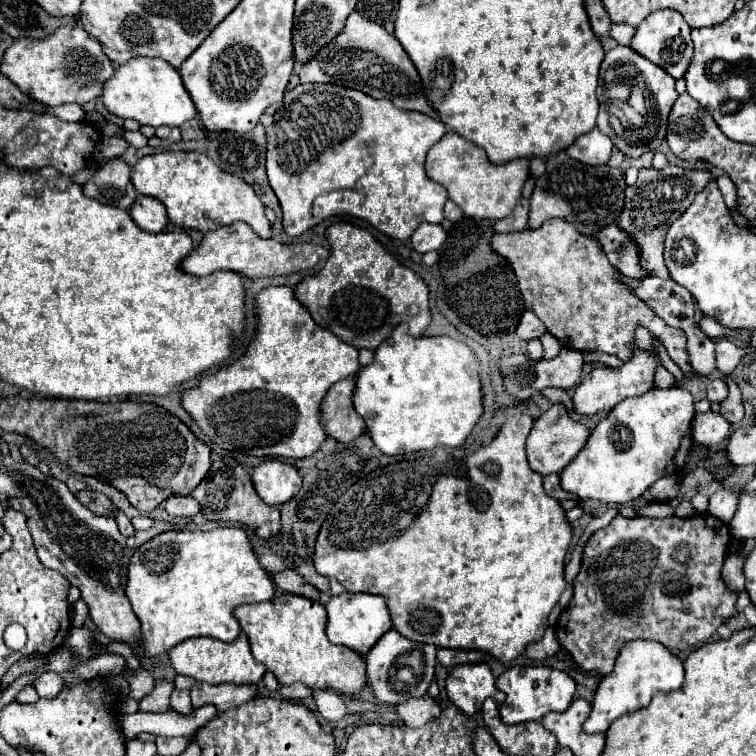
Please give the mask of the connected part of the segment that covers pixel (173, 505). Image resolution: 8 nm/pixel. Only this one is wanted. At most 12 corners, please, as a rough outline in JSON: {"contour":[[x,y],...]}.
{"contour":[[173,494],[165,502],[169,516],[195,516],[201,506],[191,496]]}

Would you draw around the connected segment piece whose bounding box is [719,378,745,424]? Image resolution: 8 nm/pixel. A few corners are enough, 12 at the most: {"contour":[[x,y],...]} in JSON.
{"contour":[[733,378],[727,380],[729,396],[719,412],[735,424],[745,413],[742,392]]}

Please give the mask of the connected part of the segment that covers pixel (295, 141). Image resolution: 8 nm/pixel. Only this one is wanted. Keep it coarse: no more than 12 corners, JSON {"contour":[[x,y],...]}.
{"contour":[[299,84],[267,128],[283,228],[443,222],[441,120]]}

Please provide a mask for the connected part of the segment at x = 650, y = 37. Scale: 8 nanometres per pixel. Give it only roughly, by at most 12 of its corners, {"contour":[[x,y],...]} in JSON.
{"contour":[[675,10],[639,24],[629,46],[675,80],[693,60],[691,28]]}

